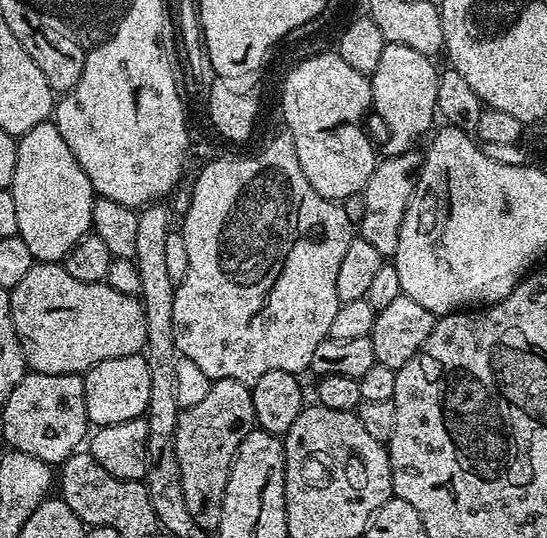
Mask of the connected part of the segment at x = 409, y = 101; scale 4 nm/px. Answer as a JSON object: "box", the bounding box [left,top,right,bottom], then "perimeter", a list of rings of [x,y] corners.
{"box":[369,43,440,155],"perimeter":[[[401,43],[387,44],[381,51],[377,71],[369,75],[373,113],[387,124],[387,150],[391,155],[403,155],[407,148],[437,121],[437,83],[440,70],[435,69],[432,58],[413,51],[413,47],[401,47]]]}

